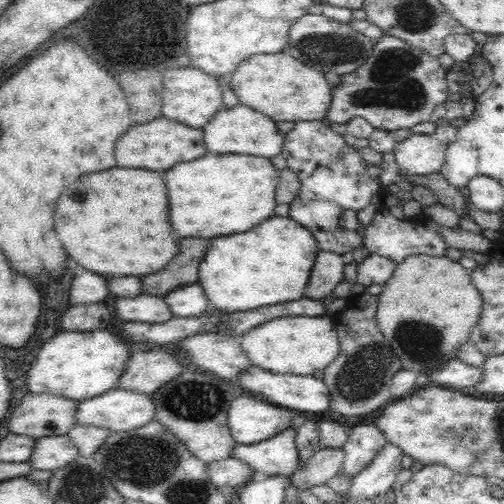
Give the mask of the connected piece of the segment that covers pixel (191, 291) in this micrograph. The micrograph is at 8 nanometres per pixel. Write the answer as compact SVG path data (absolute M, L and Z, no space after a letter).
M199 282L179 286L167 292L163 299L174 317L198 317L208 311L208 297Z

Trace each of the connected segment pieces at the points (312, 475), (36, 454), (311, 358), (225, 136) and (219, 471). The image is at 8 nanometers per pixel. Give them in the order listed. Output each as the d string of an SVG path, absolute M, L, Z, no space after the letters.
M322 447L318 449L306 466L300 467L289 475L290 486L294 490L308 489L316 485L324 485L327 480L340 473L344 460L344 451L339 448Z
M67 434L42 437L35 439L35 447L28 461L34 470L53 471L82 457L78 449Z
M283 316L267 320L240 336L242 350L254 367L272 373L314 375L326 368L340 350L339 338L332 318L322 316Z
M245 104L220 109L202 130L207 153L211 154L234 153L270 159L281 154L285 140L285 135L278 130L272 118Z
M231 456L224 460L207 463L207 473L212 484L224 490L238 485L243 486L248 476L254 472L245 462Z

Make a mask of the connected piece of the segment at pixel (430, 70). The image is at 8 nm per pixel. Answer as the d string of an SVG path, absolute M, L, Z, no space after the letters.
M382 35L372 47L370 56L355 71L342 75L342 83L332 87L328 108L330 124L345 124L355 117L364 118L374 129L395 132L412 129L416 124L429 122L438 104L448 100L446 69L438 57L406 41Z

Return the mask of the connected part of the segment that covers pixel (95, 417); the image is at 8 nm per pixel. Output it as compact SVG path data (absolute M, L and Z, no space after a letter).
M123 390L104 392L76 407L75 424L94 424L114 432L129 432L153 420L156 412L152 396Z

